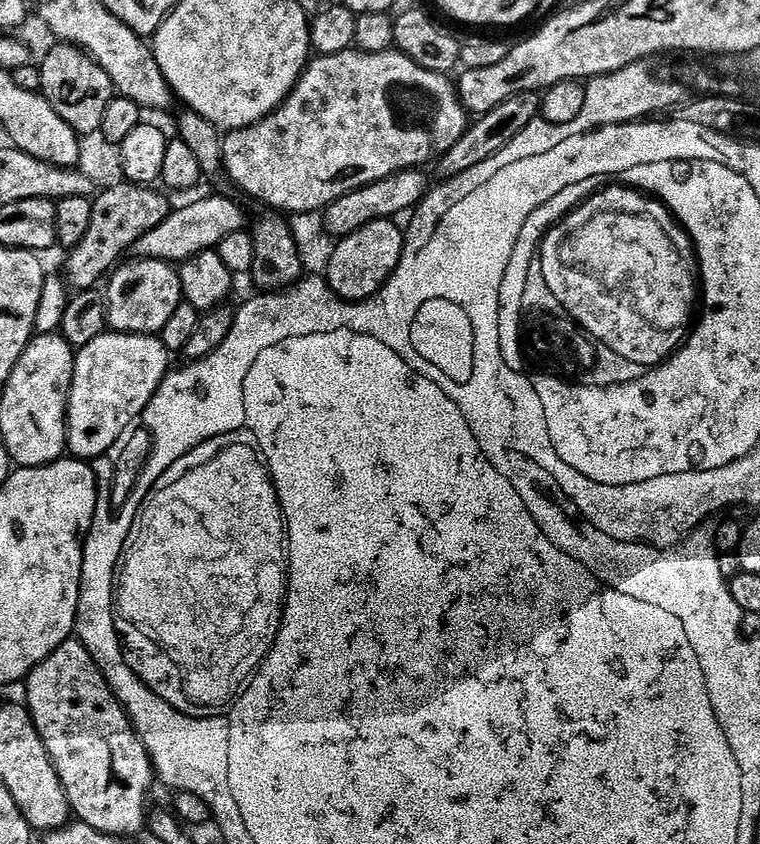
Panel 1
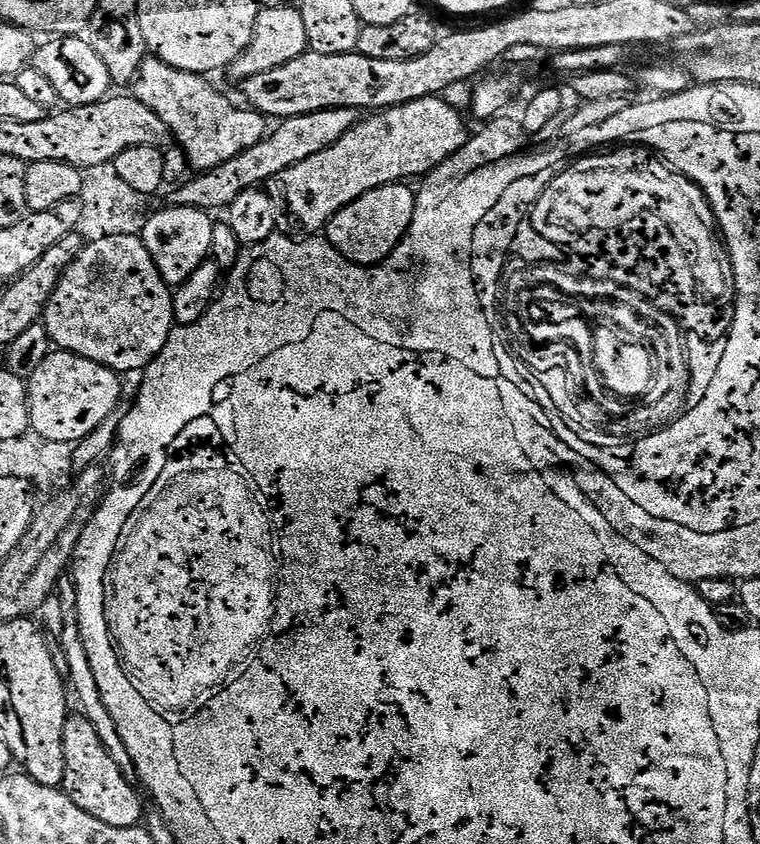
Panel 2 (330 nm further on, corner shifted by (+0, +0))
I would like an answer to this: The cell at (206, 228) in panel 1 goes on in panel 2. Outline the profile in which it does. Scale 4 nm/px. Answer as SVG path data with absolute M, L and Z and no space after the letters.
M430 96L409 104L385 108L369 116L372 117L369 120L361 119L341 140L334 142L334 146L280 173L279 183L284 183L285 201L283 200L283 203L286 208L286 203L288 203L293 218L302 227L326 227L335 216L339 217L344 209L350 206L350 202L362 198L362 194L378 186L408 182L411 181L411 176L417 176L417 178L427 176L432 169L449 160L470 139L470 132L464 129L464 120L460 117L459 110L454 105L447 104L444 98Z

